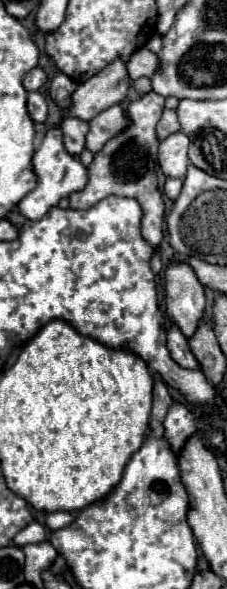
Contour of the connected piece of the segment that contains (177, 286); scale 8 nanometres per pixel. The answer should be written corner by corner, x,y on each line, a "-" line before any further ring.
171,261
165,271
167,315
189,339
205,313
205,293
195,271
187,263

